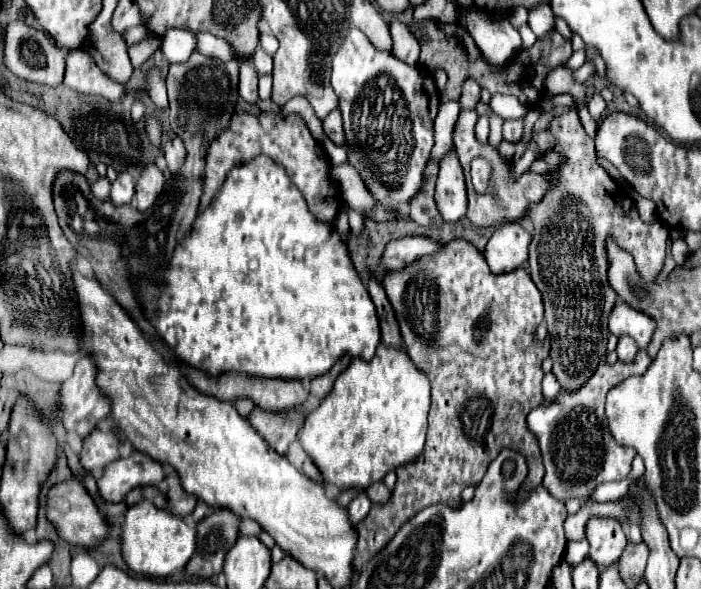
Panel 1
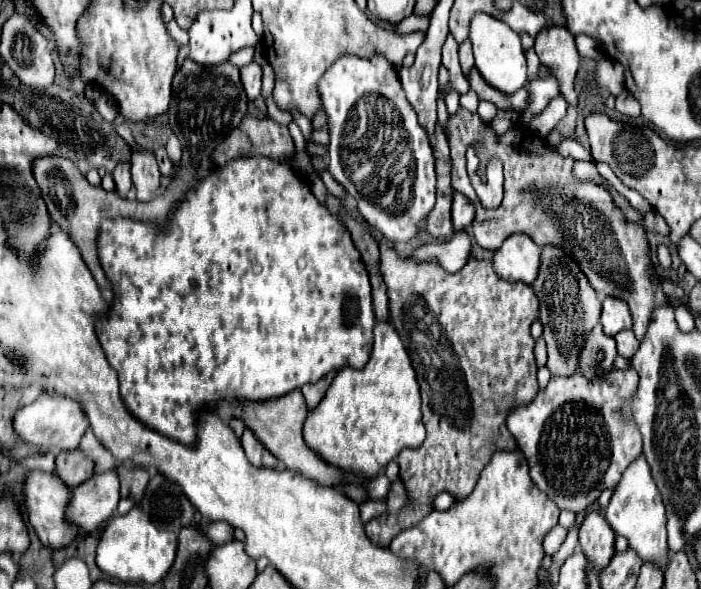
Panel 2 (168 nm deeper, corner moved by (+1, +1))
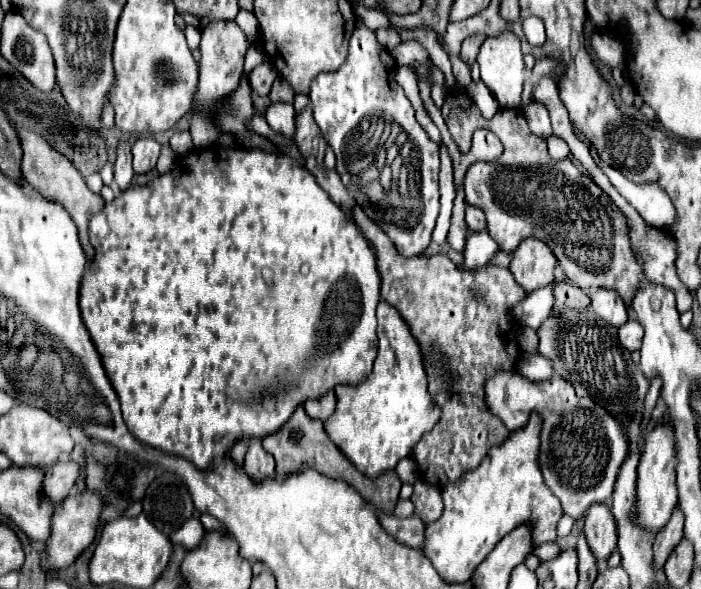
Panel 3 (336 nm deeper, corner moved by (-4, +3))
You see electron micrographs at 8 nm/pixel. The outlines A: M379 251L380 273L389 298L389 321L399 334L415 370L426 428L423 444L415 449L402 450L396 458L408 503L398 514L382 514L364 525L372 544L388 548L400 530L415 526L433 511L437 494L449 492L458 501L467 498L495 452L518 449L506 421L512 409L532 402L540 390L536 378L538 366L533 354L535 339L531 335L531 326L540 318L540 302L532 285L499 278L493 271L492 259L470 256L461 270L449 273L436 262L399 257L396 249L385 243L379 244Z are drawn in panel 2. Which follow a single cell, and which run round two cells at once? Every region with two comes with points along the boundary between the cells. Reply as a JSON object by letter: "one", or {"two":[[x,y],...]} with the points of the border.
{"A":"one"}

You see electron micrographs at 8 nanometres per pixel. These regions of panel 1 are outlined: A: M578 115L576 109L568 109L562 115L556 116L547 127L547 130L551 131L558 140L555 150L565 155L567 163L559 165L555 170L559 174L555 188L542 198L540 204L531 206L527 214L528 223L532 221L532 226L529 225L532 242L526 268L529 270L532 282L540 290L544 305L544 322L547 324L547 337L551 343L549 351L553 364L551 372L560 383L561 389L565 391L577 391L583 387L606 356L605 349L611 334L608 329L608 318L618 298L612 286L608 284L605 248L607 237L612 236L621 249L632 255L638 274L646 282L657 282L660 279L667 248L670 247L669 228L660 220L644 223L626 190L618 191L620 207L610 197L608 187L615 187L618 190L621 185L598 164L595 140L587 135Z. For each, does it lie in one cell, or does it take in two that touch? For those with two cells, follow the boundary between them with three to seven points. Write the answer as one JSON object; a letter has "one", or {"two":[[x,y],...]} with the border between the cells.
{"A":"one"}

